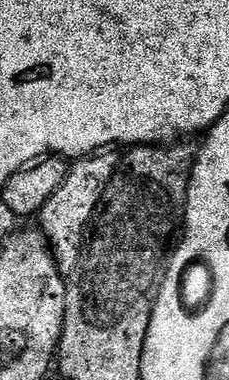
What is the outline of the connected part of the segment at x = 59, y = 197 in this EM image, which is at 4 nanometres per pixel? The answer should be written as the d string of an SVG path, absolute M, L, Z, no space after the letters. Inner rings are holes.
M95 153L73 160L68 177L64 177L64 185L60 185L60 189L48 197L48 205L44 205L44 209L36 216L36 222L39 223L37 226L45 235L56 265L63 273L72 273L76 269L82 256L82 244L88 234L90 219L120 162L117 154L110 154L114 153Z

